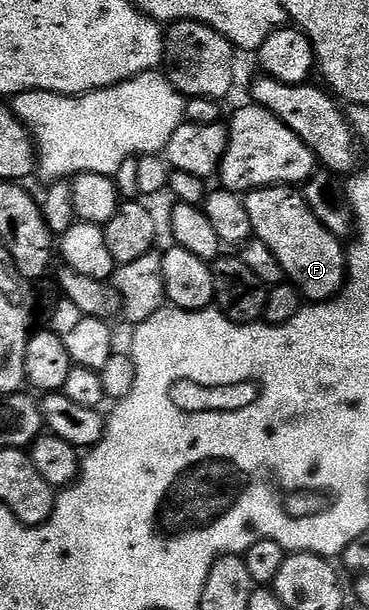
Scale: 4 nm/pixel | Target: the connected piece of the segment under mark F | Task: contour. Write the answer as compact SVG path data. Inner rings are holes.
M294 186L262 187L246 192L245 209L253 221L254 238L265 241L281 261L284 276L311 303L325 303L343 290L347 278L347 257L344 244L309 209L302 194Z

